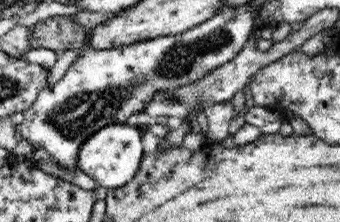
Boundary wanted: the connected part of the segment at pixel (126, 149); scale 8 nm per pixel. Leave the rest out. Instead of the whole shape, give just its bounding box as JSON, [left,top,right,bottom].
[78,124,145,189]

